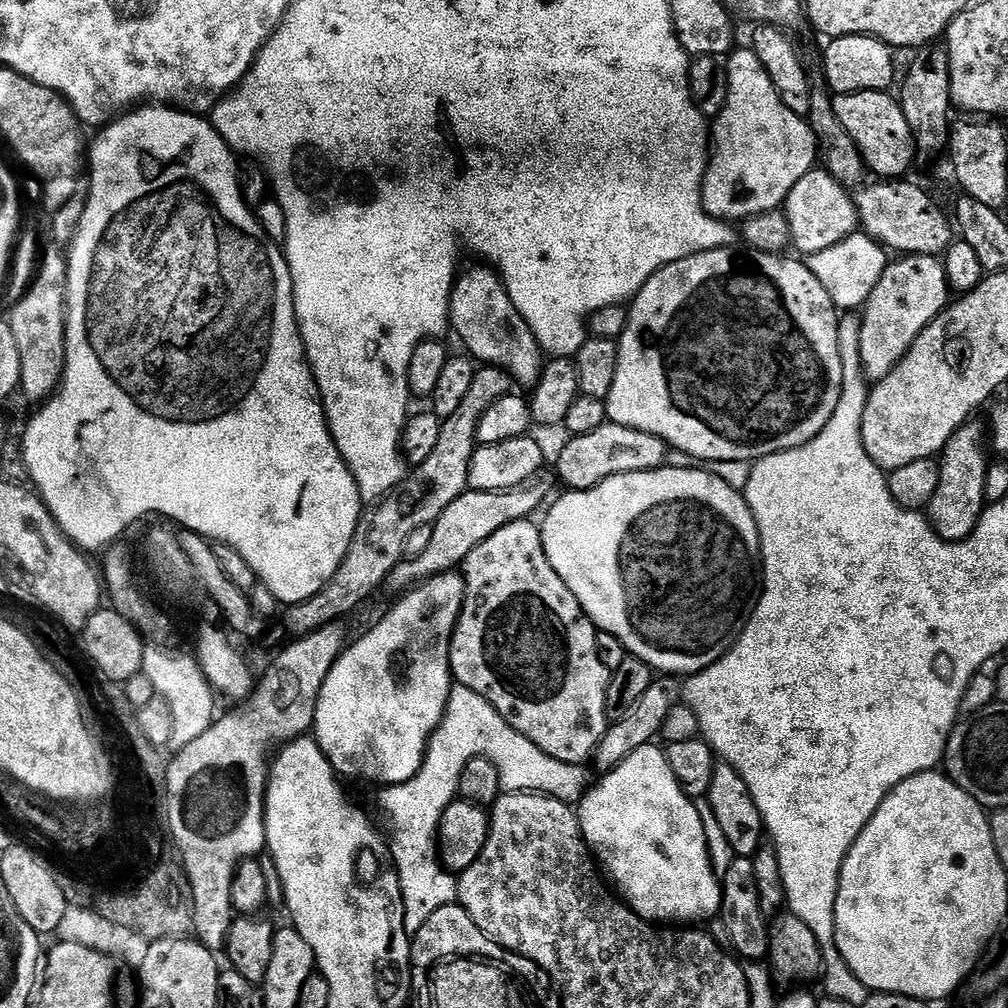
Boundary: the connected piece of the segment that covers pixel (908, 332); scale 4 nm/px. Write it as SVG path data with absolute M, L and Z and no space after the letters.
M908 254L886 264L884 273L863 304L864 317L861 315L858 320L860 367L864 369L865 381L875 382L886 378L886 374L896 368L918 334L922 334L922 330L949 307L948 292L948 275L942 270L941 261L937 257Z

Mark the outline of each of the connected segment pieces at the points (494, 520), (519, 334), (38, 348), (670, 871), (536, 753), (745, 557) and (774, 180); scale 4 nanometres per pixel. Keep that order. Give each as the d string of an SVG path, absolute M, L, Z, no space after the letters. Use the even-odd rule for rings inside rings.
M545 466L539 468L534 474L530 474L530 478L526 478L526 482L513 488L507 488L504 492L466 490L461 496L454 498L454 502L450 502L450 506L446 506L446 510L442 510L442 514L432 525L430 546L426 546L426 550L422 550L422 554L401 562L392 571L391 583L406 586L411 582L435 576L437 572L452 570L463 565L470 550L474 550L474 546L486 542L486 538L490 538L490 534L502 530L502 526L506 526L510 522L535 517L535 512L539 513L549 503L550 497L553 495L551 492L555 488L558 488L558 477L551 467Z
M491 267L468 268L464 273L455 277L454 283L450 288L448 297L448 320L450 328L460 335L460 340L465 344L467 355L483 362L485 365L495 365L497 368L504 369L515 381L517 385L533 385L539 379L542 371L542 349L540 343L534 338L530 326L518 314L514 302L510 302L510 294L504 286L503 280Z
M48 248L44 257L38 260L38 271L28 290L12 305L12 313L6 316L10 330L14 334L14 346L18 346L20 355L20 388L28 396L44 398L57 387L64 371L64 321L66 319L66 288L68 283L68 262L63 251Z
M655 743L642 746L634 750L623 762L611 772L605 772L599 778L600 781L593 783L588 791L584 793L578 805L578 815L580 818L580 829L584 835L584 840L588 843L588 850L592 853L595 863L606 873L607 879L614 885L619 899L623 900L636 915L649 922L680 922L676 920L708 920L719 917L720 914L720 886L721 881L718 879L716 872L712 869L709 862L708 847L706 846L705 831L702 830L702 818L698 818L698 810L694 803L693 797L687 796L678 786L678 778L674 778L674 770L670 770L665 749L656 748Z
M453 687L448 695L448 705L444 710L444 716L440 719L436 731L432 733L426 751L424 760L420 764L419 770L414 778L410 778L404 784L390 784L383 789L380 796L380 808L384 811L384 816L388 819L388 832L390 837L390 851L392 853L392 863L396 865L396 873L400 879L400 889L404 895L404 931L409 934L415 934L422 930L426 918L434 914L447 904L457 903L458 900L458 880L453 873L447 871L441 863L440 853L438 851L438 833L440 831L440 820L443 818L443 812L447 807L457 799L460 790L460 775L470 762L470 758L483 756L488 759L498 770L500 786L504 792L531 792L539 794L544 788L544 752L530 742L514 726L510 726L474 690L469 688Z
M665 466L655 468L653 472L627 472L621 476L611 476L609 480L603 480L598 486L588 488L585 492L565 491L561 500L551 501L550 507L543 513L544 524L539 525L540 537L550 566L554 566L558 578L562 578L566 586L570 586L574 598L578 598L578 602L584 607L584 613L592 619L599 631L614 634L614 638L622 642L625 653L637 656L660 674L691 674L701 672L711 664L717 664L748 623L748 617L752 614L754 601L758 596L760 539L754 514L744 498L743 491L739 487L731 488L722 477L715 476L712 472L703 472L700 469L703 467L692 467L696 468Z
M737 47L727 57L726 75L728 77L728 93L722 110L711 121L712 153L708 156L708 165L703 165L700 193L704 199L704 208L718 220L725 222L743 221L760 212L771 212L779 209L788 197L788 191L808 172L813 171L815 160L818 160L818 141L812 125L807 119L782 102L774 82L770 82L770 74L766 74L766 66L753 52L751 47Z

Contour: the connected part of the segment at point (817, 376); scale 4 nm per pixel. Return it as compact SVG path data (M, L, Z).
M735 247L715 248L670 262L651 276L636 293L628 308L628 321L624 332L618 337L618 360L614 384L606 401L606 416L611 423L630 426L646 434L662 438L669 449L685 452L693 456L693 461L721 460L732 464L735 460L755 462L763 456L785 452L791 448L810 442L830 422L838 406L842 386L842 362L840 361L840 326L838 309L830 296L808 268L807 263L787 260L787 255L771 256L765 252L743 250L735 252Z

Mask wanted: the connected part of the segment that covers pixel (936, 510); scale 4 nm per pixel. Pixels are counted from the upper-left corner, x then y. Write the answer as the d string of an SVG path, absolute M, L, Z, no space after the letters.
M965 426L952 435L952 440L944 447L939 457L940 481L938 490L934 490L934 498L930 498L926 509L927 519L946 542L963 542L972 535L976 523L980 521L980 513L986 507L984 498L984 479L988 473L988 464L980 450L978 440L971 427Z

